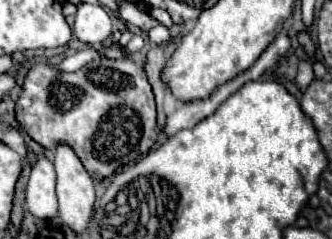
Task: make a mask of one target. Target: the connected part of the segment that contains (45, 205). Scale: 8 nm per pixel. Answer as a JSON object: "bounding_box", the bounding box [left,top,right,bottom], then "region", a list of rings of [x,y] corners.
{"bounding_box":[27,159,57,219],"region":[[[39,159],[33,165],[27,185],[27,209],[37,219],[53,219],[57,215],[55,169],[49,159]]]}

